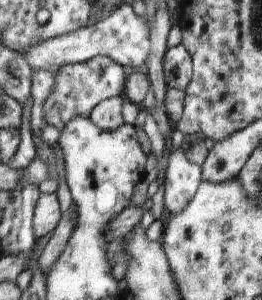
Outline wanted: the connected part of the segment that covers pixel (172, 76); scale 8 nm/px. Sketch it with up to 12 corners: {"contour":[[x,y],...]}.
{"contour":[[183,44],[167,49],[167,88],[184,91],[193,77],[191,53]]}

